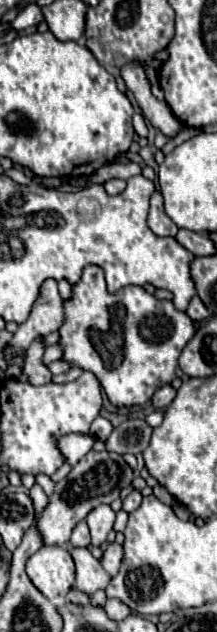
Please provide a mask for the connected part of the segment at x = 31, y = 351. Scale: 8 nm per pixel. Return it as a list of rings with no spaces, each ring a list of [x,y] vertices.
[[[42,337],[34,339],[32,345],[28,347],[28,357],[26,357],[26,363],[24,363],[24,373],[30,377],[30,383],[32,385],[44,385],[44,383],[50,383],[52,381],[52,373],[50,369],[42,363],[42,351],[44,351],[44,343],[42,343]]]

